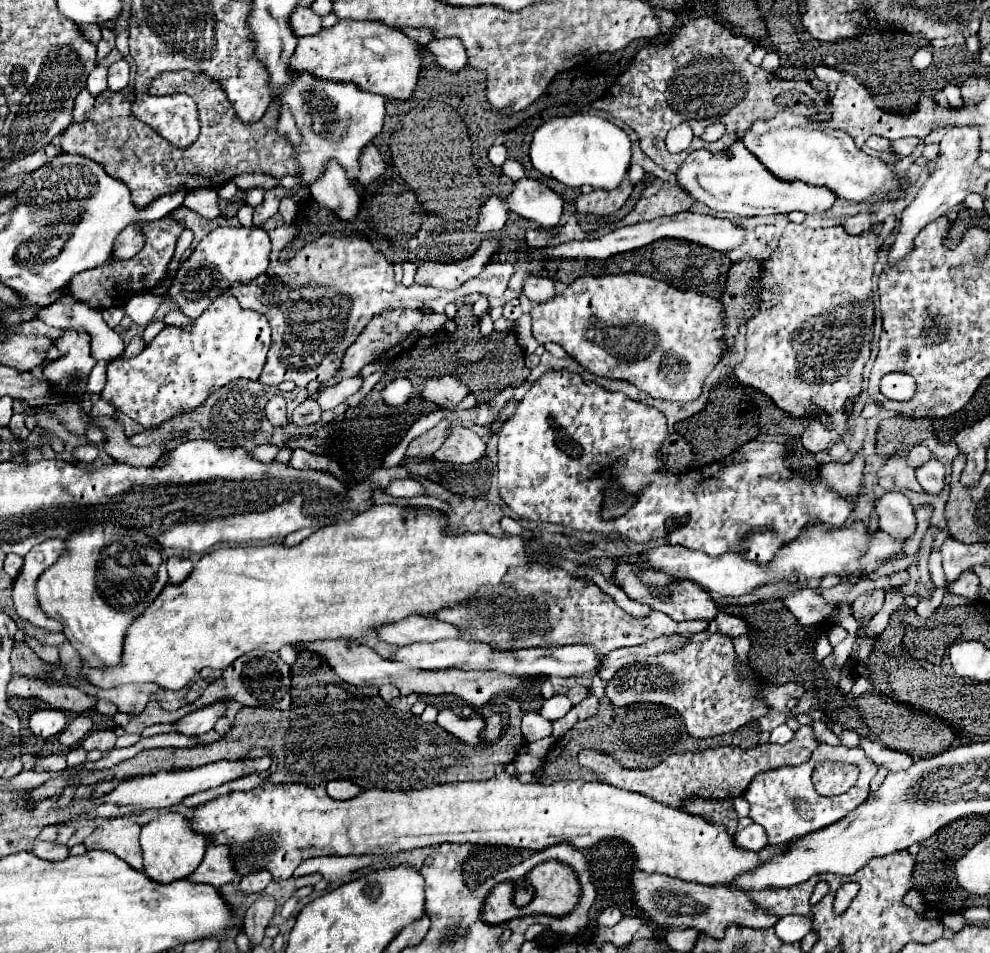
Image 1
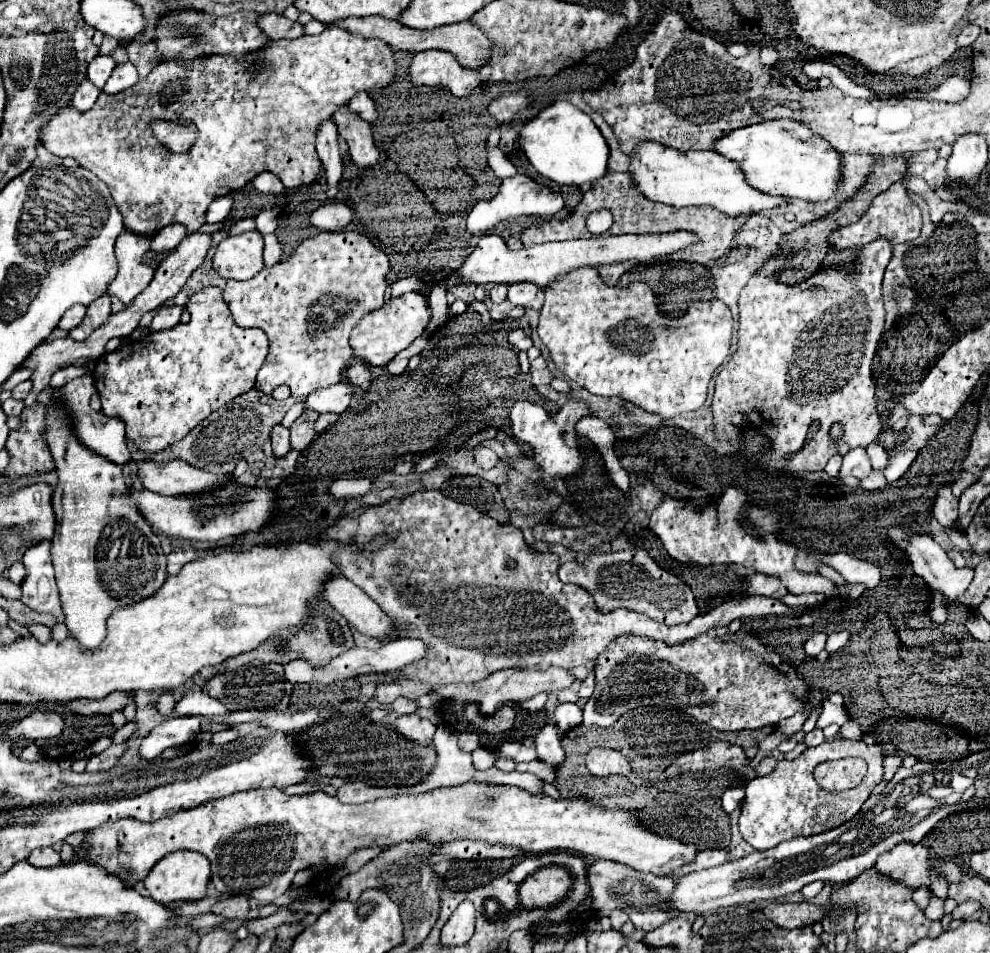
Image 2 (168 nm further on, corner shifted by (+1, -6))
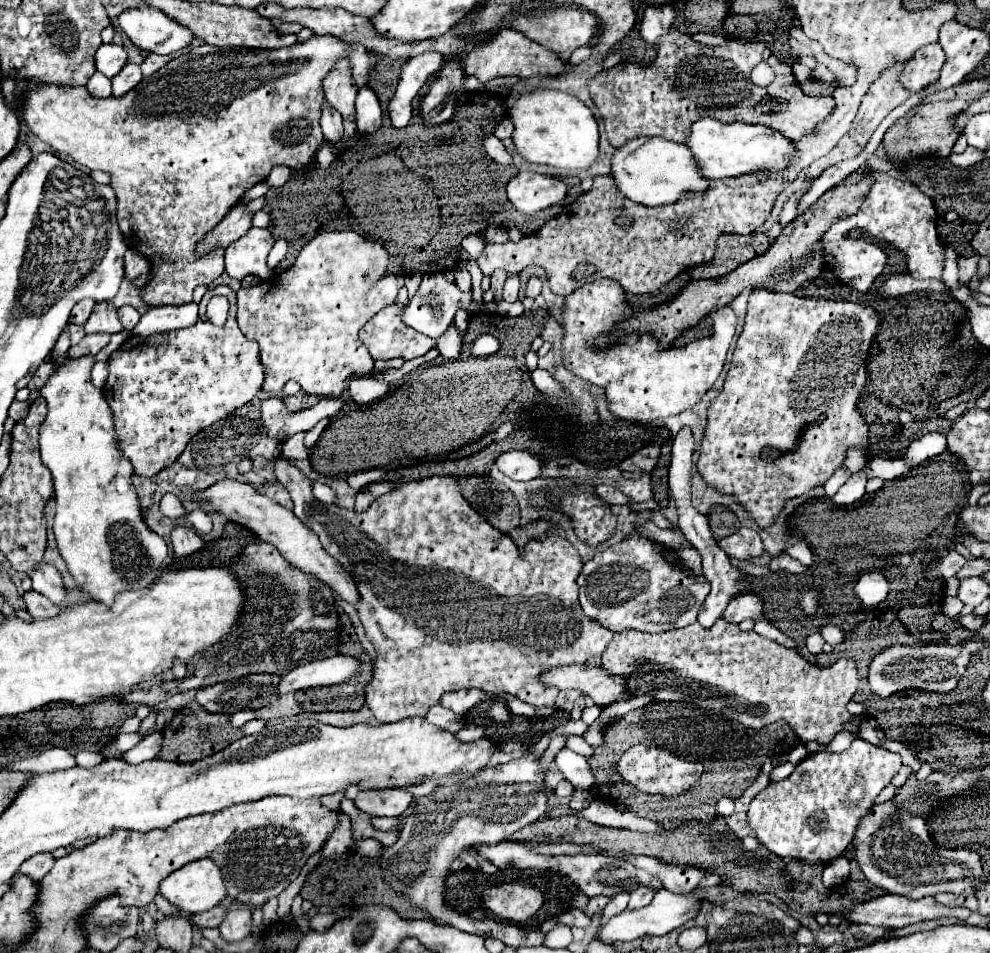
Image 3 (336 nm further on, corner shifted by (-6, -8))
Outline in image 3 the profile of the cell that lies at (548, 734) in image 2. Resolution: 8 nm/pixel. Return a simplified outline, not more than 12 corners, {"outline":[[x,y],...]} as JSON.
{"outline":[[568,747],[558,751],[556,767],[578,791],[598,785],[588,761]]}

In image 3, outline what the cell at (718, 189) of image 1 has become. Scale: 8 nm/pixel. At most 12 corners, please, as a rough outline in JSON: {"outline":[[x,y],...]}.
{"outline":[[636,137],[614,149],[610,177],[630,201],[678,203],[706,191],[686,145]]}

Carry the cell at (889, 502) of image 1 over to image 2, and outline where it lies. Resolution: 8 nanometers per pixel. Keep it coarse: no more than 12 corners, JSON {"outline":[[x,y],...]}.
{"outline":[[907,535],[905,553],[931,589],[959,599],[973,579],[929,535]]}

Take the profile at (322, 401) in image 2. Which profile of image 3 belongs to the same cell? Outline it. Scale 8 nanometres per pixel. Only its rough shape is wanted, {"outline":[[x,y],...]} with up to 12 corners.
{"outline":[[280,397],[262,401],[262,435],[284,441],[332,417],[344,403],[322,397],[288,411]]}

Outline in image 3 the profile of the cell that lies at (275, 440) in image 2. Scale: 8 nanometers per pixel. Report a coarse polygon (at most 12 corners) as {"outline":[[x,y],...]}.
{"outline":[[454,477],[294,515],[352,575],[366,705],[426,717],[602,655],[582,559],[516,543]]}

